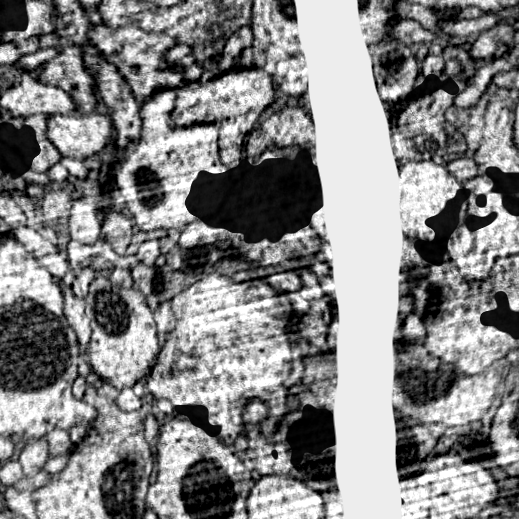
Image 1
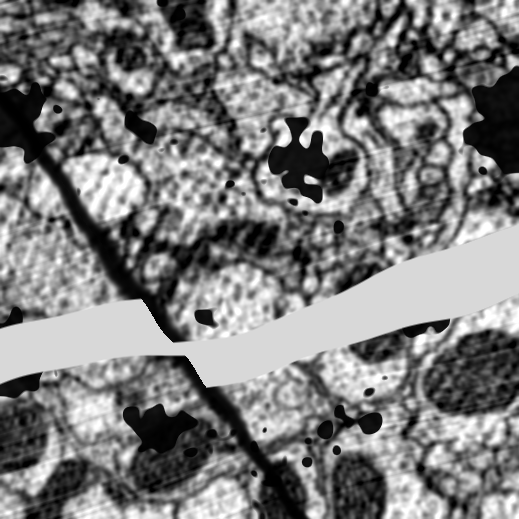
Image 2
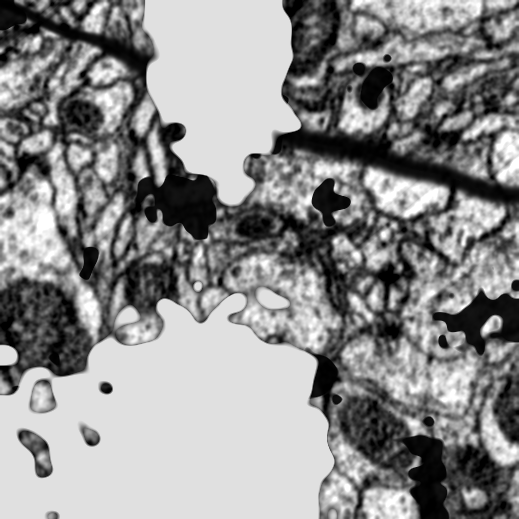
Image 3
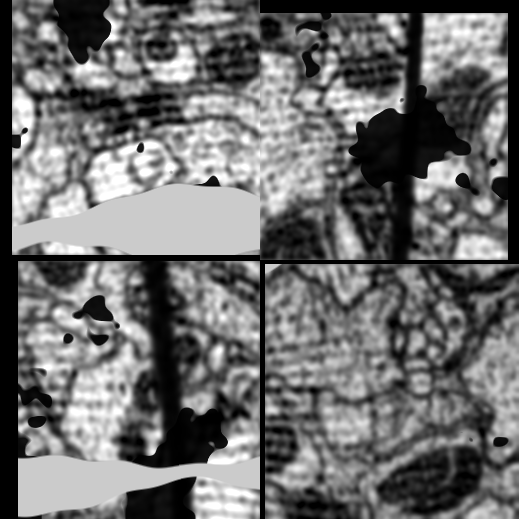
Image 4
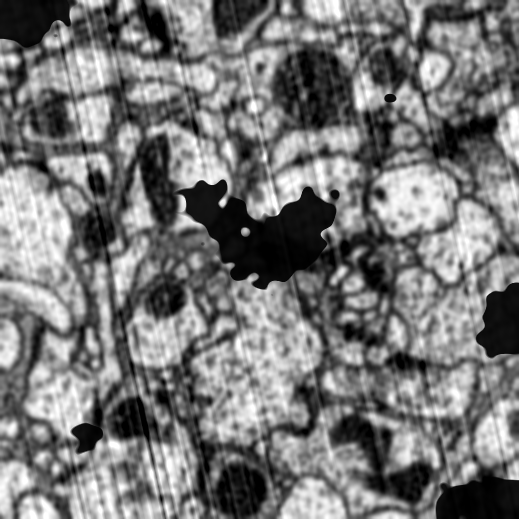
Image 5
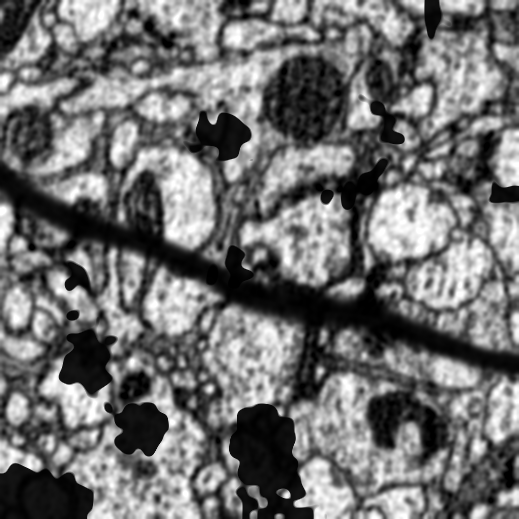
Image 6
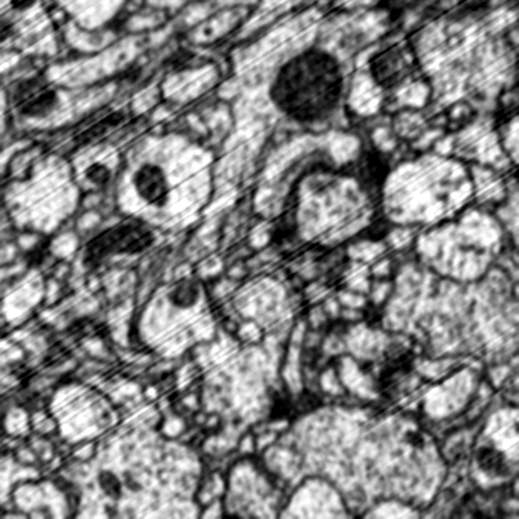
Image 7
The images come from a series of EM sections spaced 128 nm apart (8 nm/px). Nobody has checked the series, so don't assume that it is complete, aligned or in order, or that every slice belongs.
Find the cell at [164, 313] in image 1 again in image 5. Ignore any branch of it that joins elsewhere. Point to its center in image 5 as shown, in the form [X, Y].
[223, 325]

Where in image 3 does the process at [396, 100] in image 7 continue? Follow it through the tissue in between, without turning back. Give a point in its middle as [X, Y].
[452, 82]

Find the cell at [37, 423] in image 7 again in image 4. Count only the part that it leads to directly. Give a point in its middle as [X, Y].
[443, 205]

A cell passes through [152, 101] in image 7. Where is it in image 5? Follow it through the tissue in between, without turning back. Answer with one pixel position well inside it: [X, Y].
[127, 141]

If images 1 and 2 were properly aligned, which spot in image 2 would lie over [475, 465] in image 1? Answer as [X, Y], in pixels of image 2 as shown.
[76, 484]

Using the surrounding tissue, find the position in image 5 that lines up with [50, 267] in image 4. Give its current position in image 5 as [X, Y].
[248, 24]

